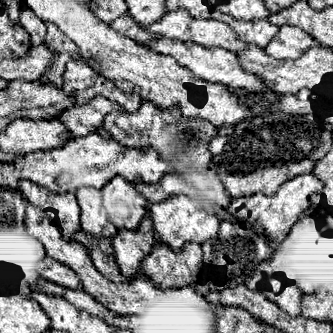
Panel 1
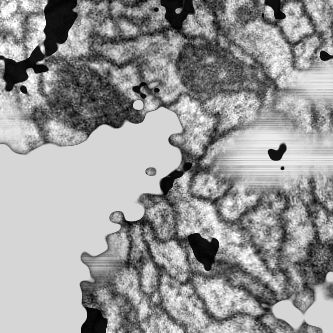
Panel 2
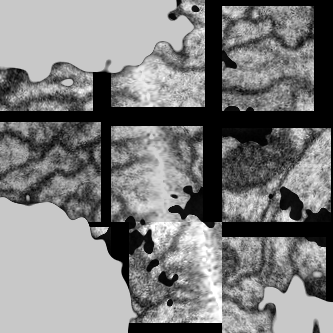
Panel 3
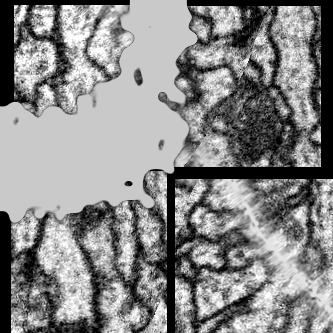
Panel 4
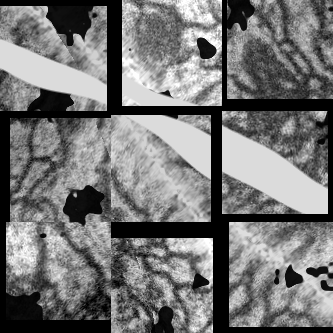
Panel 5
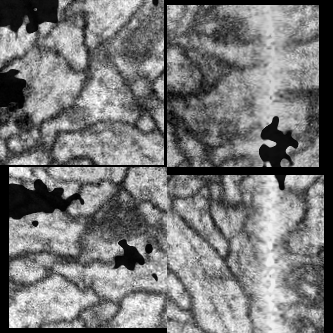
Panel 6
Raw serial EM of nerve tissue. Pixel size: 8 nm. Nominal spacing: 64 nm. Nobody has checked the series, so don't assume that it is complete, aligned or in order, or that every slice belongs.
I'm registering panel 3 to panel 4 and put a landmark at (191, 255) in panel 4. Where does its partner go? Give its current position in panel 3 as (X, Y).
(74, 195)

